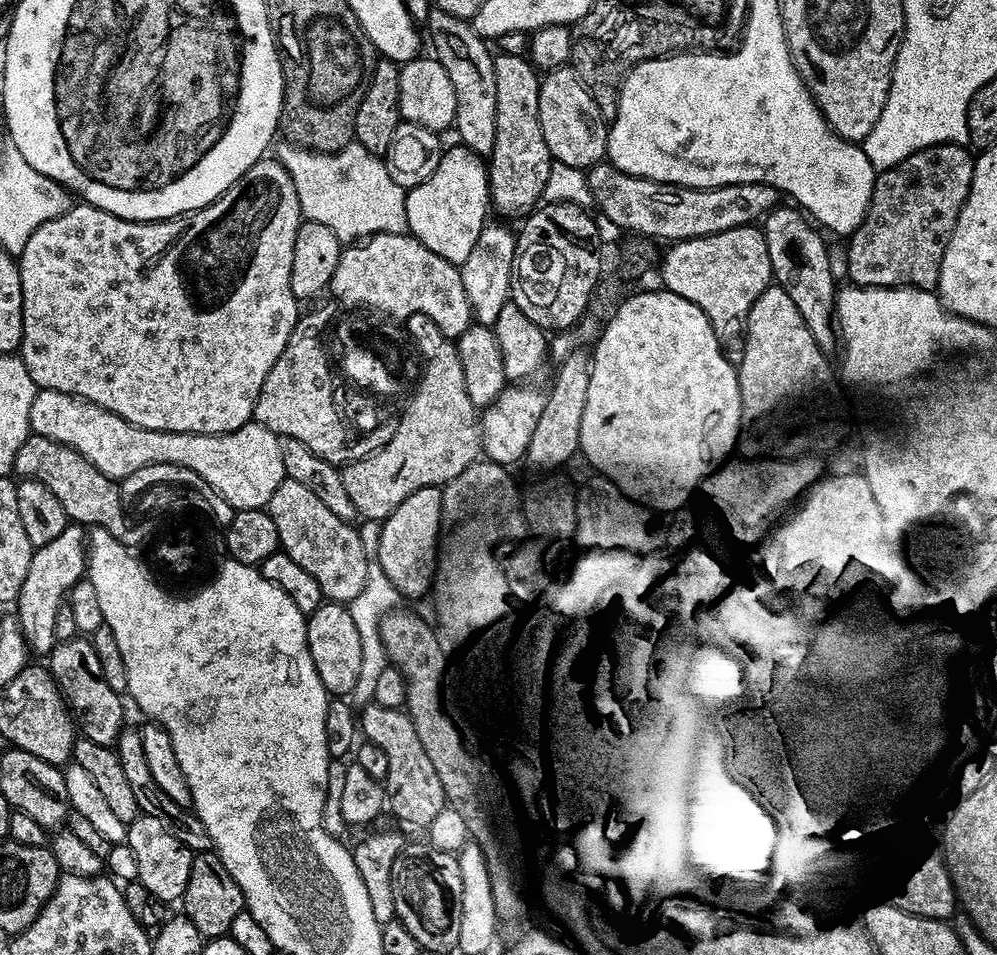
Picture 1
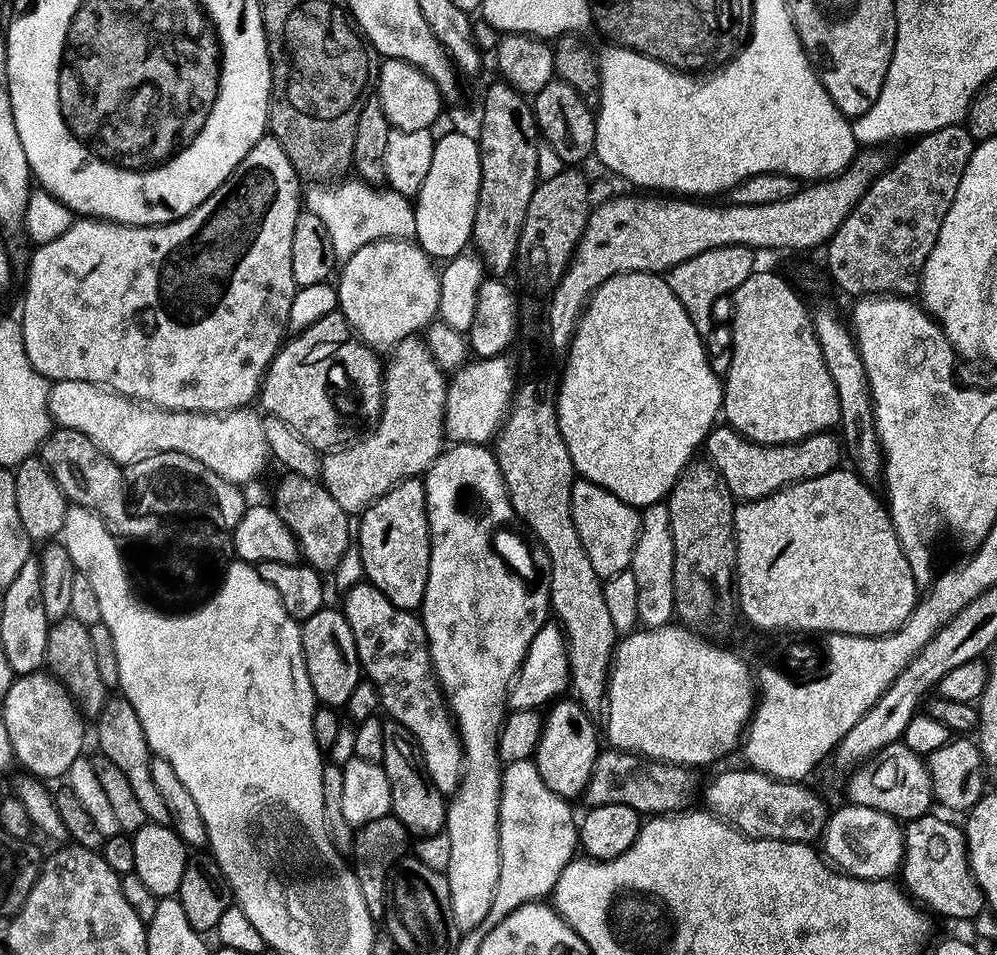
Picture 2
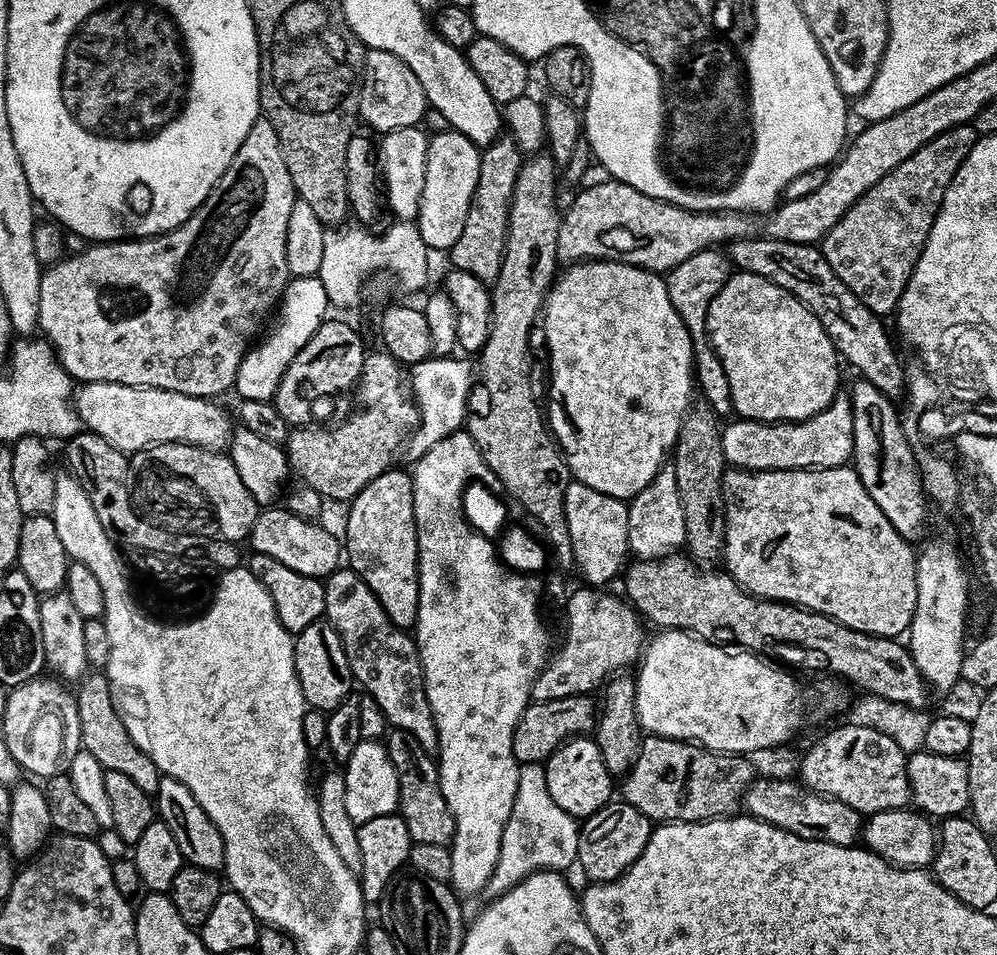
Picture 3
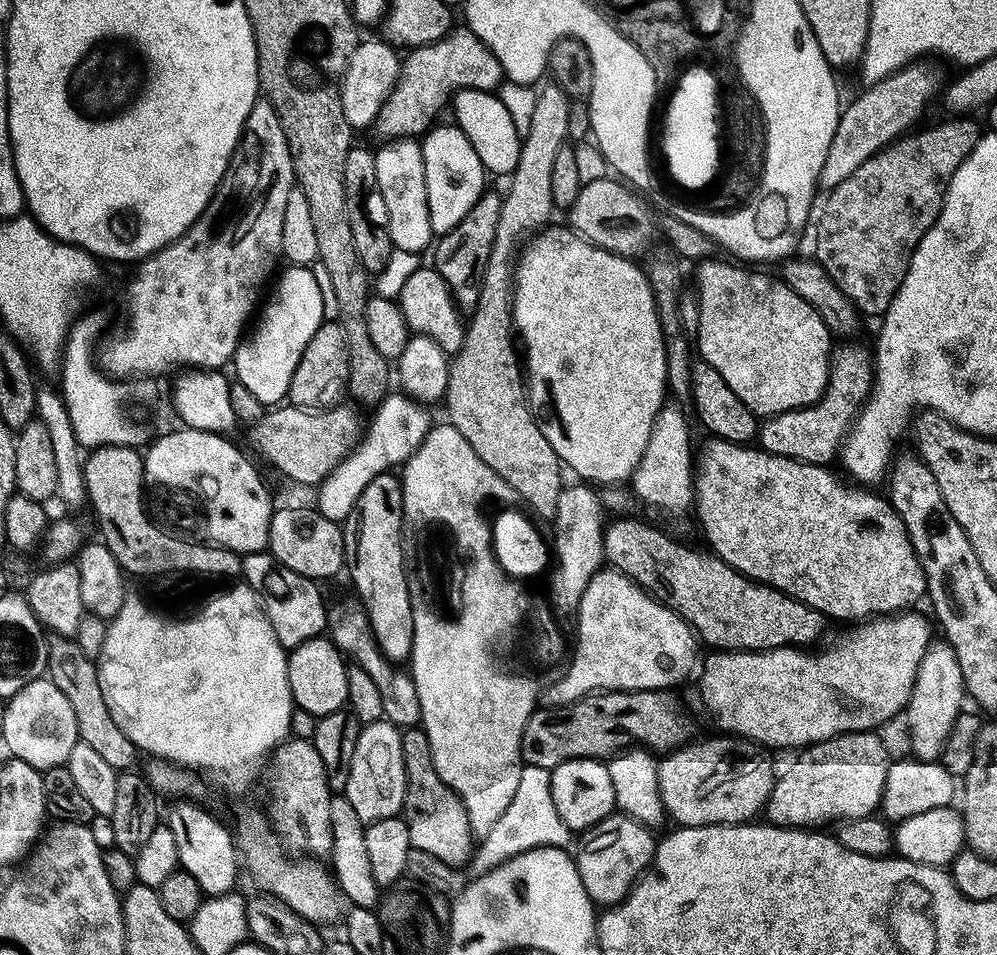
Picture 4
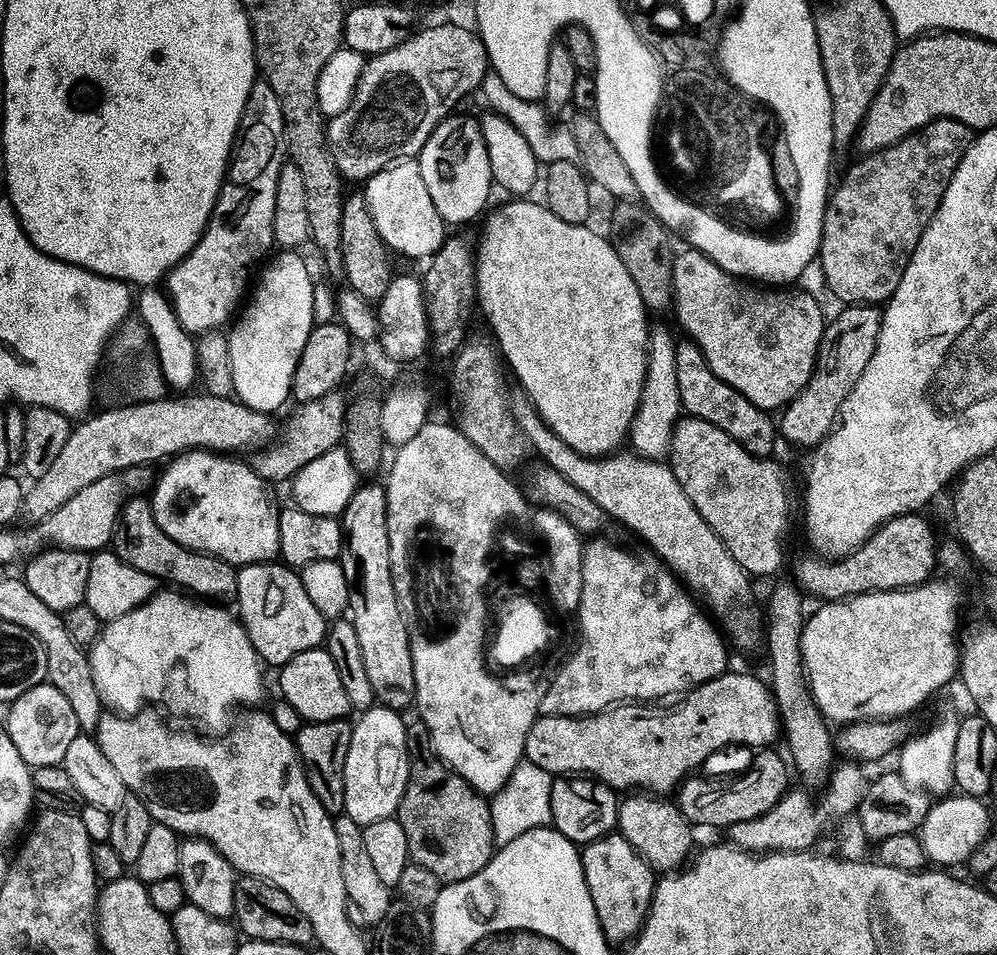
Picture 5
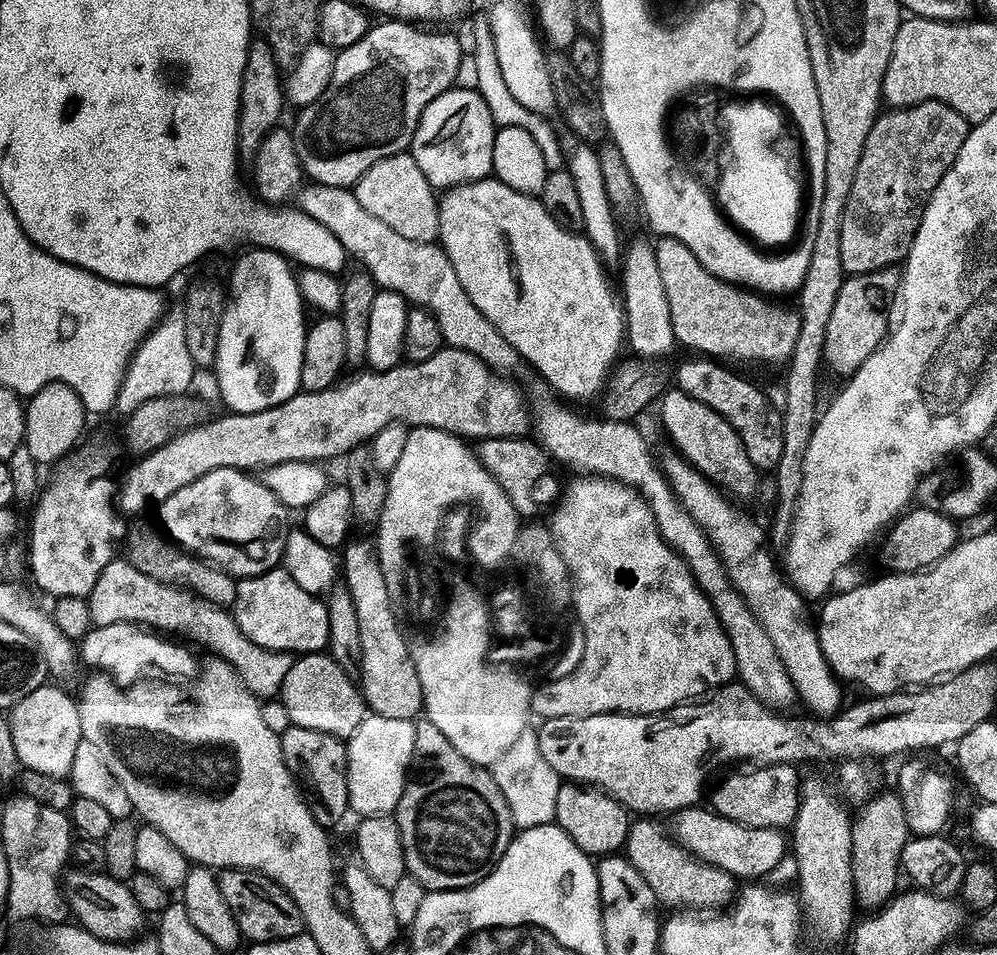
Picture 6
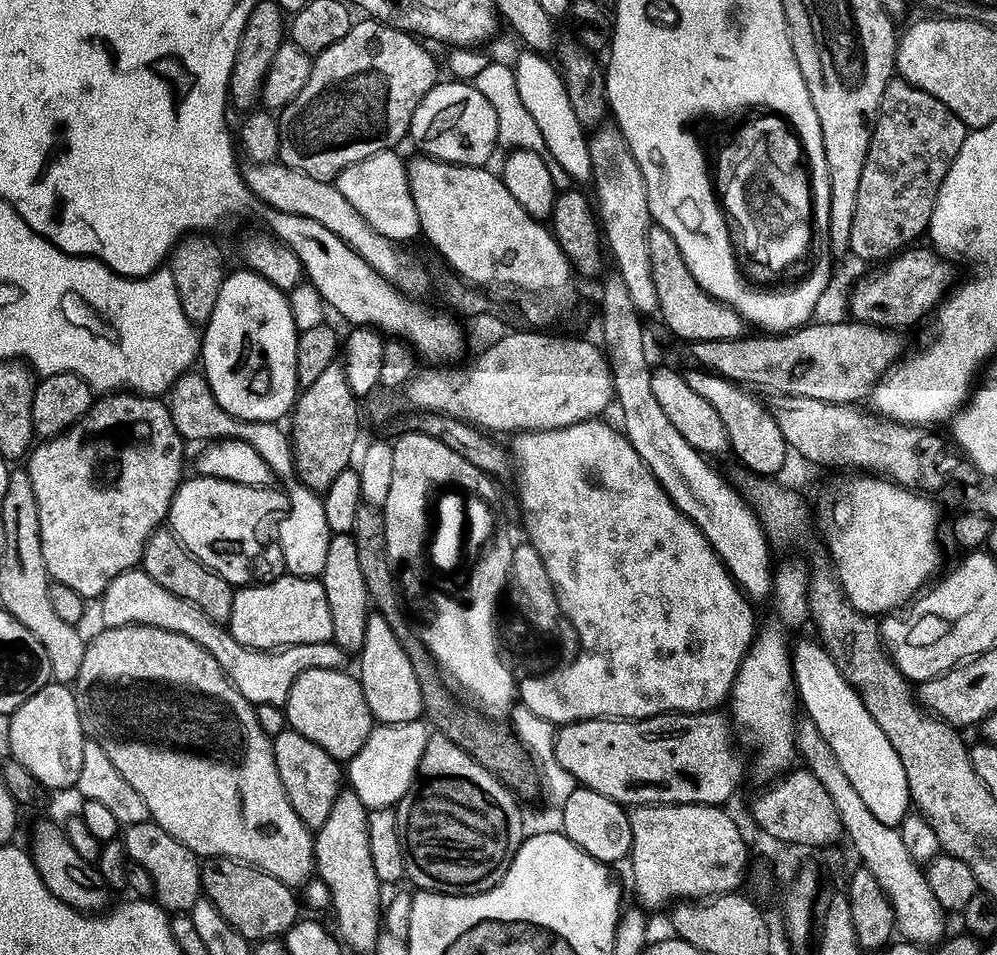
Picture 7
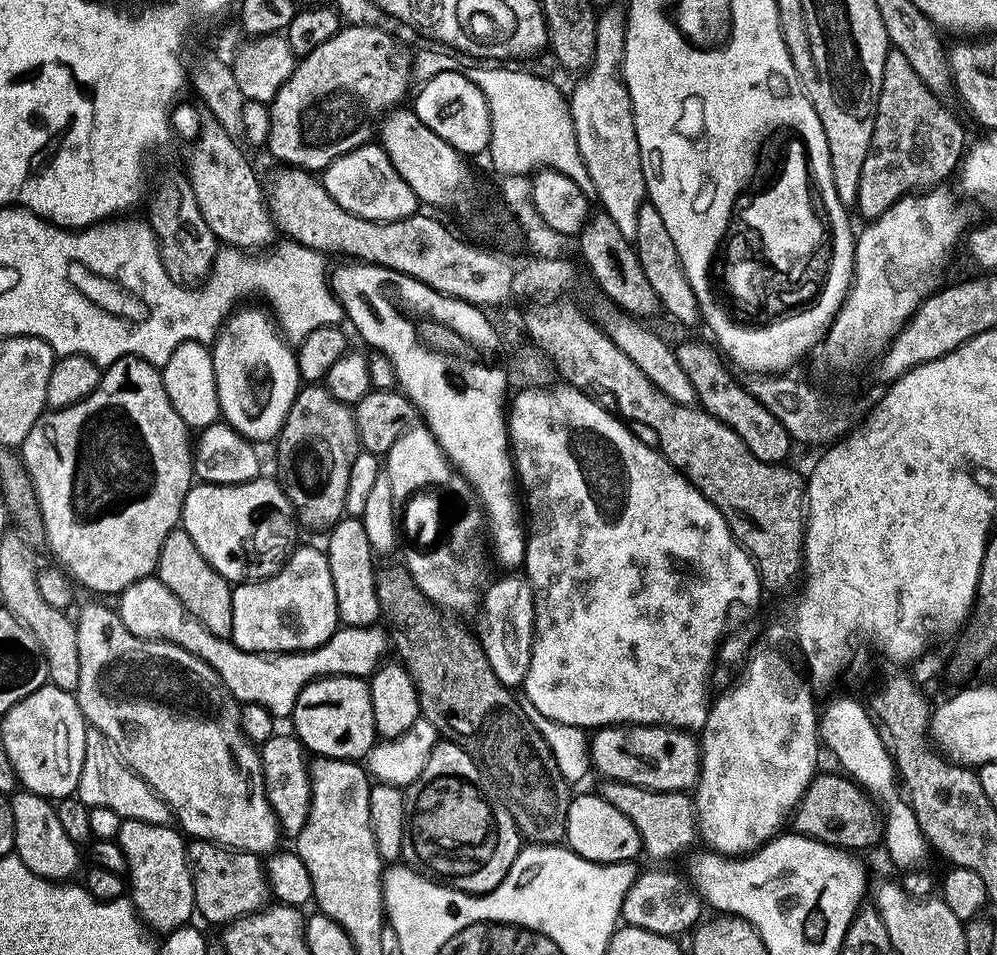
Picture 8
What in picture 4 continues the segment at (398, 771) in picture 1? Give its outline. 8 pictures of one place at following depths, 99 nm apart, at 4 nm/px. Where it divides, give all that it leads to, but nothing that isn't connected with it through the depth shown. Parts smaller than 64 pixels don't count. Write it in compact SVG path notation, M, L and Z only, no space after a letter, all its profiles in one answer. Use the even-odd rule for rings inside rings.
M405 727L400 733L402 758L405 760L405 798L402 818L410 830L412 847L426 850L452 868L467 865L474 855L474 837L466 806L460 795L438 778L432 766L428 737L419 727Z

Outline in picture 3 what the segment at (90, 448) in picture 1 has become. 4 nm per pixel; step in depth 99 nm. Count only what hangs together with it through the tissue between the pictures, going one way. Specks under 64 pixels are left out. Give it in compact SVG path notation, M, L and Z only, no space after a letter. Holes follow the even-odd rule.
M98 382L85 383L84 388L75 393L74 405L83 427L87 431L98 434L110 442L119 452L135 454L151 448L153 444L193 444L199 448L224 450L229 447L230 437L234 431L234 424L228 421L228 416L219 408L219 403L202 396L187 396L178 394L174 390L158 390L157 388L139 388L125 384L111 384Z

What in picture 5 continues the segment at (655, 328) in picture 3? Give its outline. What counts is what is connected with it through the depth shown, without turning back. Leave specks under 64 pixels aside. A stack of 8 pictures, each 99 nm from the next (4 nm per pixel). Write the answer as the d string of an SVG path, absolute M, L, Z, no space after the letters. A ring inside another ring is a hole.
M512 198L509 204L489 211L483 217L484 229L480 232L480 241L474 244L476 254L476 298L478 308L484 311L492 332L496 335L499 355L503 363L520 378L523 391L536 406L537 412L576 452L583 456L609 455L621 447L620 444L629 439L632 420L640 405L642 386L646 378L646 362L648 361L648 333L650 331L650 312L642 302L642 294L638 294L638 286L634 286L634 278L622 266L622 258L614 250L611 239L607 235L599 236L588 224L571 224L562 222L558 214L554 214L543 203L528 200L532 198Z

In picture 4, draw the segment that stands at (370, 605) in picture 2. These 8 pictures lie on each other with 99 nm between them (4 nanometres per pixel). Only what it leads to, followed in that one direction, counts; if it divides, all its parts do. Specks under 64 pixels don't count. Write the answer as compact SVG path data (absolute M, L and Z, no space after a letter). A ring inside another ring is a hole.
M354 596L344 598L336 604L329 605L328 627L329 639L337 649L348 657L357 667L366 670L370 675L374 686L378 687L378 694L382 697L382 708L386 720L399 728L413 727L420 721L421 706L418 702L417 688L413 684L411 675L407 671L402 672L397 665L381 654L376 640L373 637L369 618L360 600Z

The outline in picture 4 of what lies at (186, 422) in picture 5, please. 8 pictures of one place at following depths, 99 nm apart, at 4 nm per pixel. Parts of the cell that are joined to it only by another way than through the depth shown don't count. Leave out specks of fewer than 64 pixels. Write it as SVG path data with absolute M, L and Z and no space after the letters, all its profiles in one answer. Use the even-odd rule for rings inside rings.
M276 406L265 411L264 415L247 429L248 440L252 448L268 464L273 464L284 476L289 476L296 484L312 484L318 486L324 479L343 462L353 448L359 445L362 439L362 424L357 409L332 406L327 410L313 410L295 406Z

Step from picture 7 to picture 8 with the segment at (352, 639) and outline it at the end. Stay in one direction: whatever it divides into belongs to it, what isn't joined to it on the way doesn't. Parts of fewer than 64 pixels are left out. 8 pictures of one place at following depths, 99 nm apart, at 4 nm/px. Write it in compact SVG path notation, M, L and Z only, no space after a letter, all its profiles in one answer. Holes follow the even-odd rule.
M341 518L338 523L332 525L327 536L326 555L330 566L330 578L334 582L339 623L350 628L373 627L381 619L380 603L376 593L378 570L376 566L372 566L374 551L370 546L370 538L366 538L363 519Z

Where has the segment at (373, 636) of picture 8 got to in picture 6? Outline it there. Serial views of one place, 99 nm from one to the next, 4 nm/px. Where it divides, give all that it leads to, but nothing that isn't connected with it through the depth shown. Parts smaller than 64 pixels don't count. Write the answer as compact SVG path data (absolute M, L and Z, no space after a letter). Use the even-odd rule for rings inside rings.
M117 558L110 561L102 570L102 574L98 574L98 582L94 582L94 590L86 599L90 618L97 628L115 624L135 624L205 644L209 648L207 651L227 662L258 698L275 697L286 674L290 674L293 653L275 652L250 642L250 638L242 634L235 615L229 609L206 602L201 596L195 596L185 588L175 588L158 582L142 574L142 570L129 564L127 559Z

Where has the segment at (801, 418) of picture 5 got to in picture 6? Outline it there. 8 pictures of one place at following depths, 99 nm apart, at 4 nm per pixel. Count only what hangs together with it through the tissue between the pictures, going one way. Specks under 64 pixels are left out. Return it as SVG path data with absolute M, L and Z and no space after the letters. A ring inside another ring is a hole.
M895 267L883 268L880 272L867 272L862 276L848 276L834 298L834 310L830 310L830 323L826 325L824 360L826 368L837 372L841 378L853 376L865 358L860 348L869 347L868 339L884 328L884 292L897 291L902 276Z

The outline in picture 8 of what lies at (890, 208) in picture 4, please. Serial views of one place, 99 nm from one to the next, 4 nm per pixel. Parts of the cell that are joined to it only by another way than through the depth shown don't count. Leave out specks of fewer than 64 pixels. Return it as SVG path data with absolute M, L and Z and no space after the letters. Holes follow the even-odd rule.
M889 47L886 54L886 67L882 69L882 90L876 103L874 118L874 138L870 138L870 150L866 150L866 162L862 165L862 178L858 178L858 194L854 205L865 217L865 221L877 220L894 202L909 194L919 194L945 183L948 175L959 169L960 161L966 151L964 128L960 120L952 116L945 101L914 74L914 66L902 54L902 50Z

